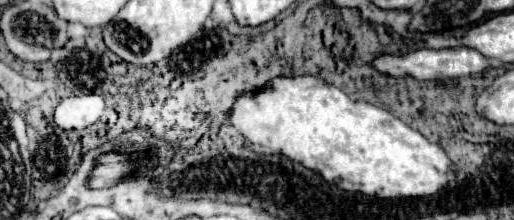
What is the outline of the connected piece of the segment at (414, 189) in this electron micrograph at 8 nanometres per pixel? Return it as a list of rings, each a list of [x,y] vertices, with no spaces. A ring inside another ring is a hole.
[[[309,74],[275,76],[253,94],[239,94],[227,116],[233,128],[251,144],[303,164],[321,174],[329,184],[337,182],[337,188],[347,192],[363,192],[375,198],[427,198],[455,180],[455,164],[441,146],[429,142],[421,132],[409,128],[391,112],[369,102],[353,102],[337,86]]]

